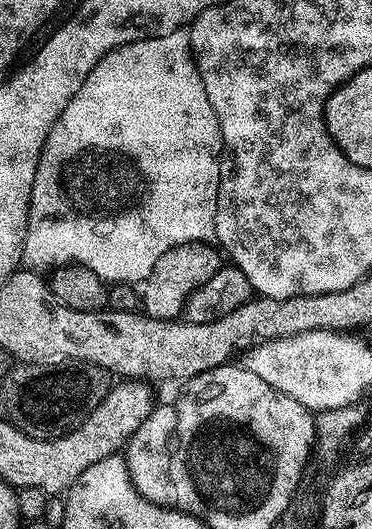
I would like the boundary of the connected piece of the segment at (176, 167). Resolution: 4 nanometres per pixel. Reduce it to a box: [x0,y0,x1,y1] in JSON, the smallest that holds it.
[22,28,224,285]

